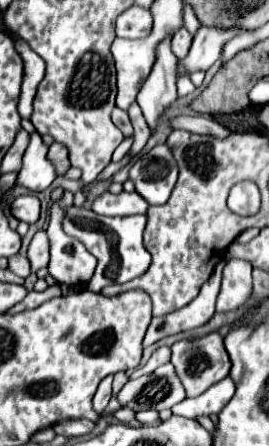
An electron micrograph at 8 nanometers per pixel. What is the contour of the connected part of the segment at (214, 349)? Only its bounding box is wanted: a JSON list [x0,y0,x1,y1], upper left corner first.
[172,332,230,396]

